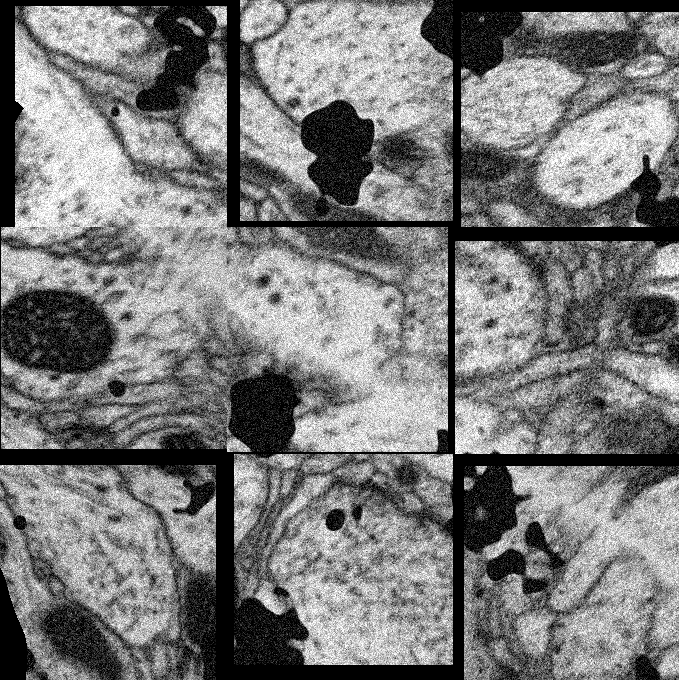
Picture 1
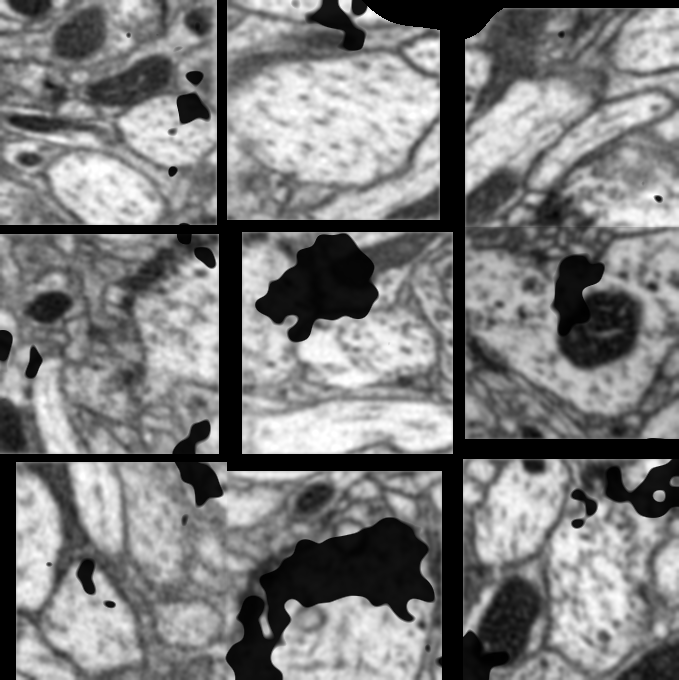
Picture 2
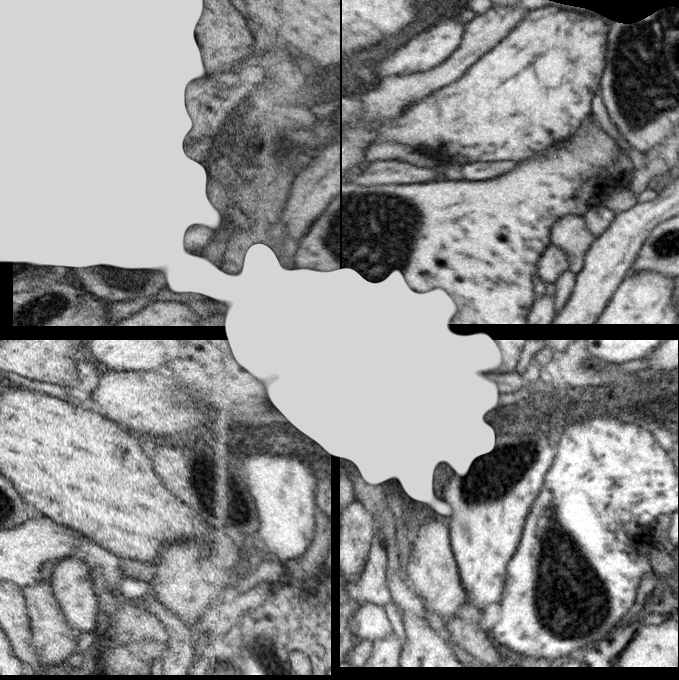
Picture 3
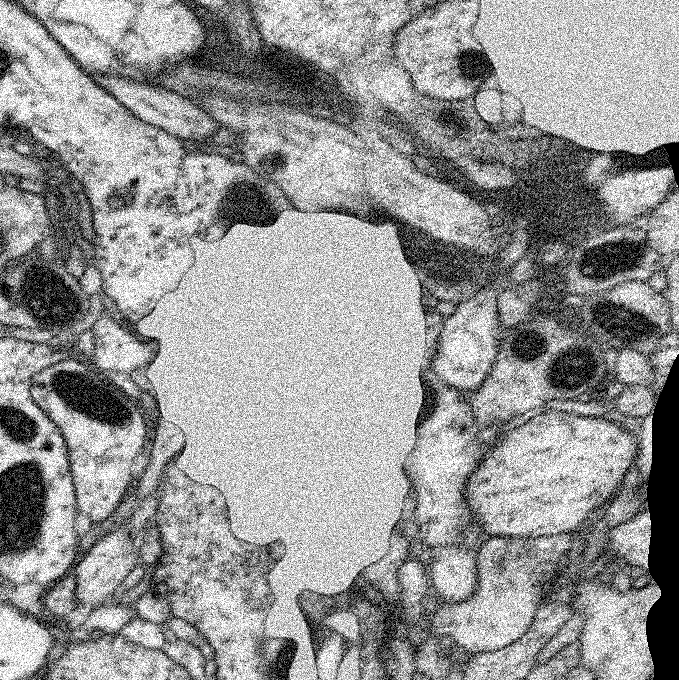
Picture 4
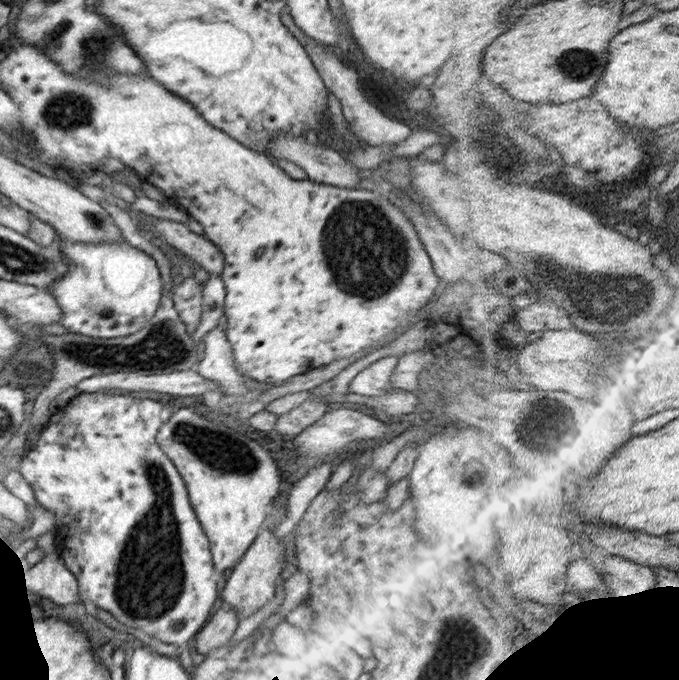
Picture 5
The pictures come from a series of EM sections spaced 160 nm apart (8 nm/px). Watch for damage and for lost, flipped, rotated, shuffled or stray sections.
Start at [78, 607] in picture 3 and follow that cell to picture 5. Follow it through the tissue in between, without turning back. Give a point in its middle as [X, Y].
[630, 582]

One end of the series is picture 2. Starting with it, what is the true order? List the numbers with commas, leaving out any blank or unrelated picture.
2, 1, 4, 5, 3

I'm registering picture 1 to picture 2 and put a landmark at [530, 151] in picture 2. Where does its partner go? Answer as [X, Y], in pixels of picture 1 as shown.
[177, 119]

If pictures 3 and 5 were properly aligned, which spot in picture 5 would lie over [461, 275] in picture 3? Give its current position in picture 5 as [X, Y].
[291, 290]

